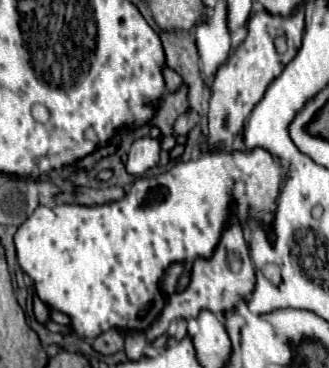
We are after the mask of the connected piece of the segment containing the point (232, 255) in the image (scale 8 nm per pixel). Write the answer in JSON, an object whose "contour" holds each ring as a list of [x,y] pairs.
{"contour":[[[231,218],[213,258],[209,258],[209,260],[197,258],[195,260],[193,272],[191,272],[191,282],[189,282],[187,290],[181,294],[171,294],[167,298],[163,314],[159,316],[157,322],[153,322],[145,330],[145,336],[149,342],[153,342],[161,334],[165,334],[165,330],[169,328],[169,322],[173,322],[175,318],[185,318],[185,320],[195,318],[199,314],[199,310],[211,310],[215,314],[231,312],[249,292],[253,292],[253,288],[255,288],[255,270],[253,270],[253,262],[249,258],[247,242],[243,238],[243,232],[241,232],[237,218]]]}

